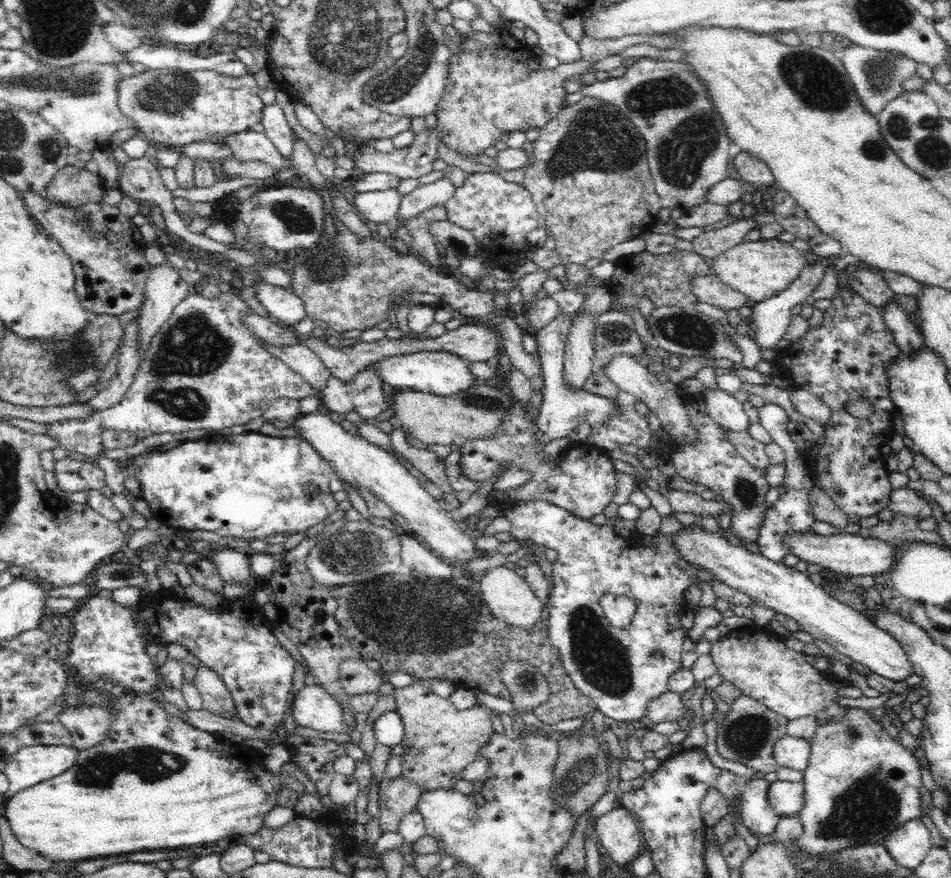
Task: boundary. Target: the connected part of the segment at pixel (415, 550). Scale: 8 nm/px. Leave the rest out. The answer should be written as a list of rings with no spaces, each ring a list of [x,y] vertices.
[[[412,534],[400,535],[401,564],[410,571],[418,572],[431,578],[452,574],[452,566],[448,566],[444,560],[437,558],[436,554],[427,550],[420,542],[416,541]]]

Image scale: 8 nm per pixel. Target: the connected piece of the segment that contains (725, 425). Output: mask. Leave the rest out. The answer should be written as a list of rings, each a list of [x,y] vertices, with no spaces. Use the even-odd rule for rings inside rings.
[[[703,387],[699,392],[707,408],[707,415],[714,419],[723,429],[730,431],[747,431],[749,418],[743,409],[742,402],[738,401],[733,394],[722,389],[714,390]]]

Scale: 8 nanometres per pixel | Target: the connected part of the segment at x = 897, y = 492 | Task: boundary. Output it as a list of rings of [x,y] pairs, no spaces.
[[[907,486],[892,489],[887,507],[894,513],[920,517],[920,520],[930,517],[933,511],[928,501]]]

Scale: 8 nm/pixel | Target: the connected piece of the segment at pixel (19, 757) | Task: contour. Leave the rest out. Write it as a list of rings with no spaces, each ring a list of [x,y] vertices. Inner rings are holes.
[[[24,746],[8,759],[3,773],[8,777],[9,789],[6,795],[11,797],[21,790],[30,788],[39,782],[54,778],[76,764],[78,751],[72,746]]]

